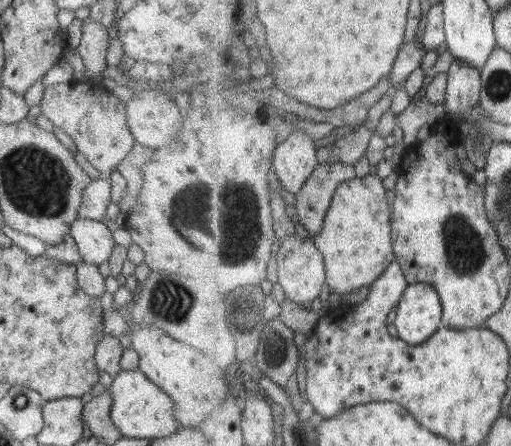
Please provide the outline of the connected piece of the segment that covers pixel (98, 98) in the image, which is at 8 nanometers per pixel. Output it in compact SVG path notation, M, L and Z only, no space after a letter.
M73 80L52 84L45 88L39 106L41 113L54 126L73 139L77 150L84 155L86 161L104 175L116 169L126 153L132 149L134 137L128 130L124 107L101 83Z

